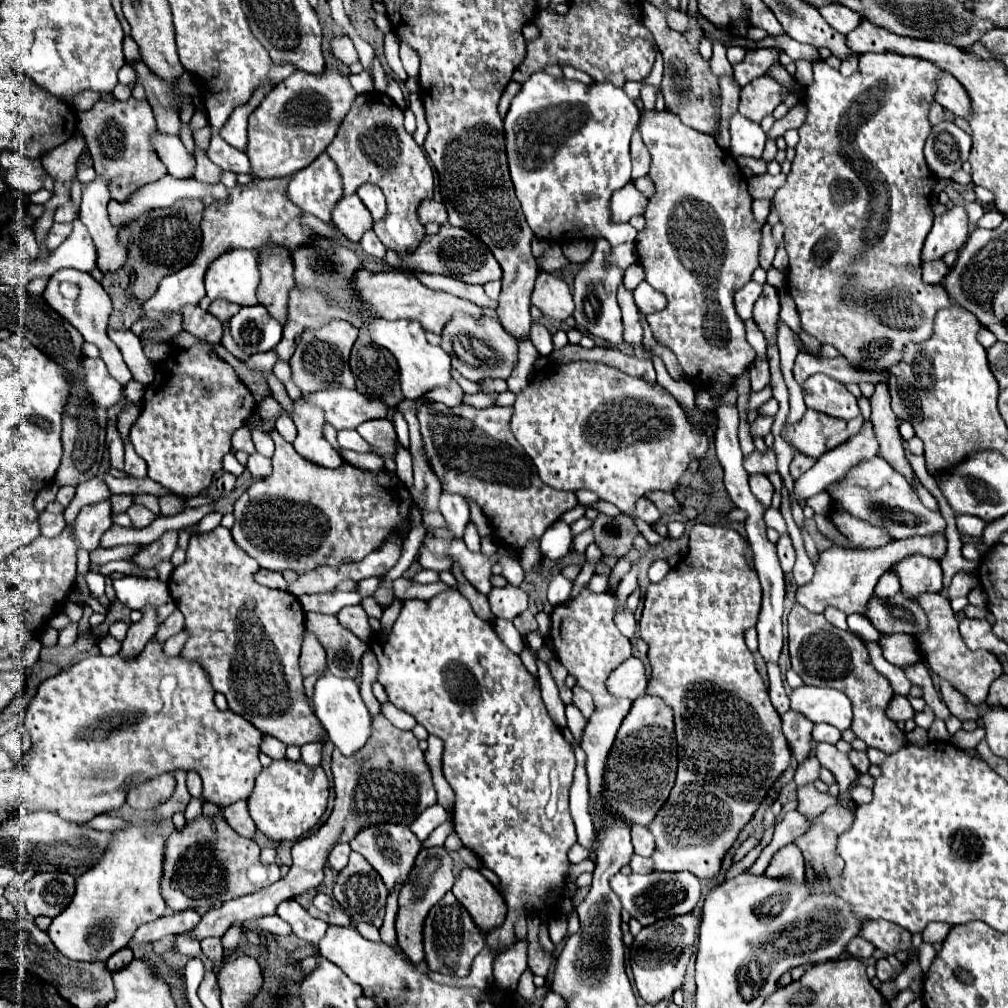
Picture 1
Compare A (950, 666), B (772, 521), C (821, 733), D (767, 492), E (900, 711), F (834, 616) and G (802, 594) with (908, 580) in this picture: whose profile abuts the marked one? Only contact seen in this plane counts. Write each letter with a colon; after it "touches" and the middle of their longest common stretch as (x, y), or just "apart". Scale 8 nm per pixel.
A: touches (928, 591)
B: apart
C: apart
D: apart
E: apart
F: apart
G: touches (912, 555)

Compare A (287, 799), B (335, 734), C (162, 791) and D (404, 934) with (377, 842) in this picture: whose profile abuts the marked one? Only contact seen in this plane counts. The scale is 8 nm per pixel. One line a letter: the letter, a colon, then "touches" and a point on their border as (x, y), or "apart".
A: apart
B: apart
C: apart
D: touches (412, 865)

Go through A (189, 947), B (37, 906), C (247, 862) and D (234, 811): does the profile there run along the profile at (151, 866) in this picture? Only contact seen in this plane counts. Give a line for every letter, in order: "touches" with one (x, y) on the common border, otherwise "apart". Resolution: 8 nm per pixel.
A: apart
B: touches (71, 899)
C: touches (161, 878)
D: apart

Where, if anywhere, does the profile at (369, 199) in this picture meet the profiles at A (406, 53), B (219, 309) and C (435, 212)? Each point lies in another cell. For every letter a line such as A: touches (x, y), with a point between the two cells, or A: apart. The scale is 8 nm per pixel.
A: apart
B: apart
C: apart

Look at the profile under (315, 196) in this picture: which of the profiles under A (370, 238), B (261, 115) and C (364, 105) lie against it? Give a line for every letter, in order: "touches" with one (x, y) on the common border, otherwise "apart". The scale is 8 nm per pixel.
A: apart
B: touches (310, 163)
C: touches (337, 170)

